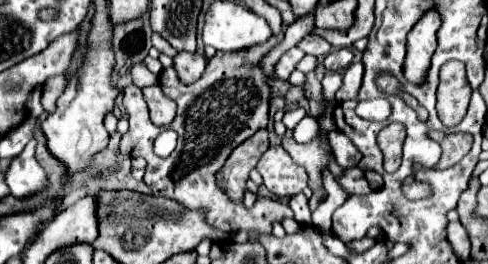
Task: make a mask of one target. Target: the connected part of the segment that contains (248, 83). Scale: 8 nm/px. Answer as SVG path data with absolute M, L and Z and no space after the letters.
M282 35L270 37L262 45L254 45L240 53L222 53L218 51L204 71L204 75L192 83L180 83L174 69L164 69L160 73L160 87L166 97L176 103L176 117L168 125L178 133L178 145L170 157L162 159L154 153L154 139L166 129L156 127L150 121L148 105L142 97L142 91L136 85L124 89L124 107L128 111L130 129L120 139L120 151L124 155L144 157L148 167L144 175L144 183L152 189L152 195L168 197L192 211L204 211L206 223L222 229L224 233L236 233L238 229L258 229L260 235L272 233L272 223L280 223L282 219L293 218L293 211L286 201L274 199L258 199L254 207L246 209L242 203L234 203L226 197L226 193L216 185L216 171L224 165L232 149L252 137L258 129L268 125L268 109L270 109L270 85L268 77L262 71L260 63L282 41Z

